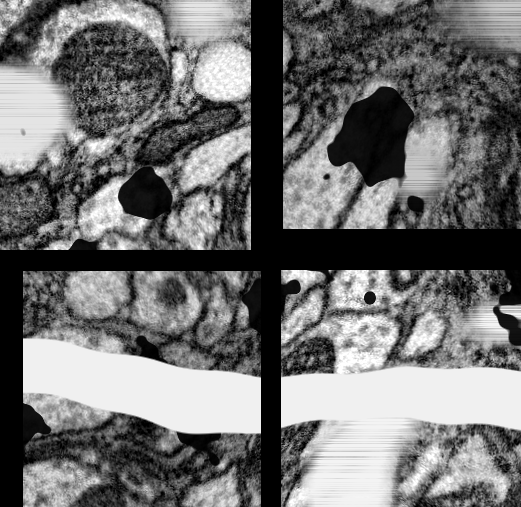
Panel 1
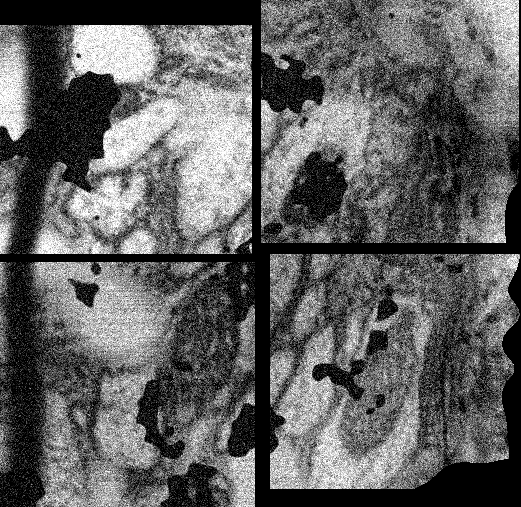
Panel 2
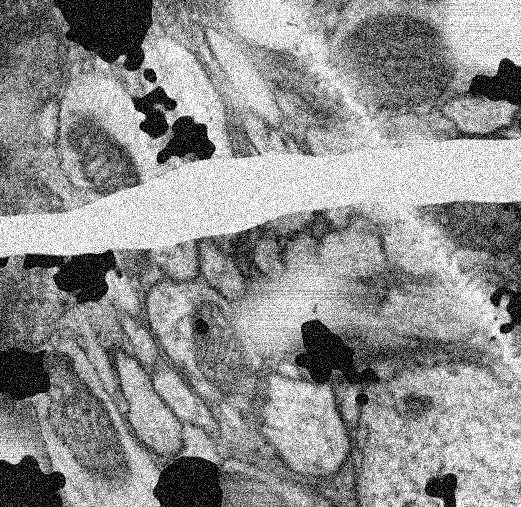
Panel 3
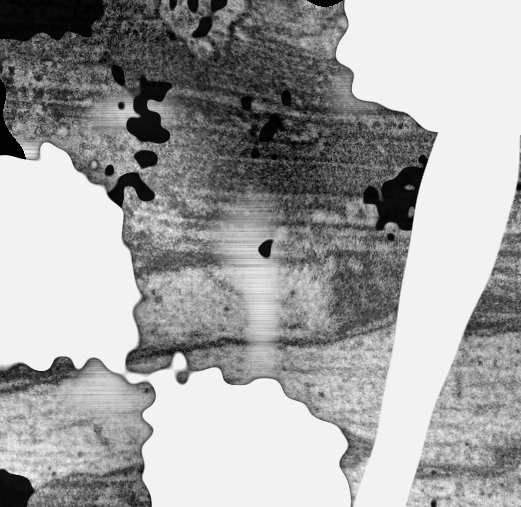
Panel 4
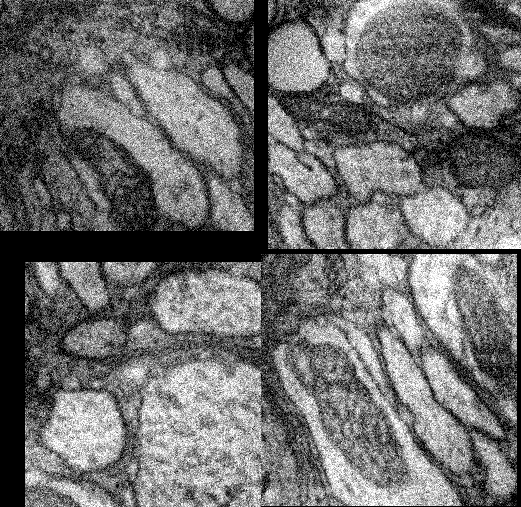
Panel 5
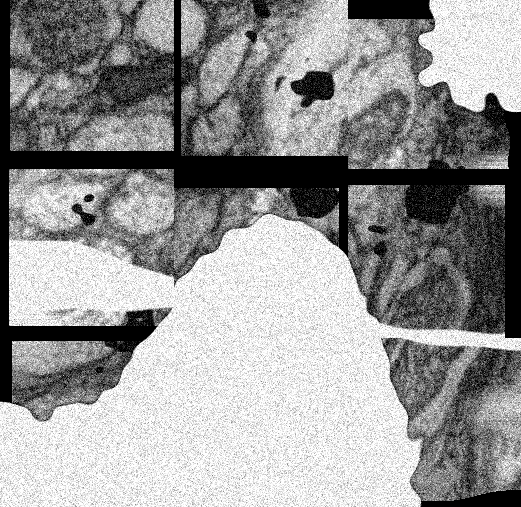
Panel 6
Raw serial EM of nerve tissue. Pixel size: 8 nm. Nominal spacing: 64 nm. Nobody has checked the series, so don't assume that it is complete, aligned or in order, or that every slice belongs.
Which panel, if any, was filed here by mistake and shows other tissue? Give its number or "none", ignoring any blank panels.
4

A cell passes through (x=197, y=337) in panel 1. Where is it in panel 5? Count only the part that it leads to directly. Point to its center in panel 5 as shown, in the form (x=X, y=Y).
(x=324, y=224)

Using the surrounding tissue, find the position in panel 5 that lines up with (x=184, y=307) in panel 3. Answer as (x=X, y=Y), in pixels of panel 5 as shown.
(x=447, y=285)

